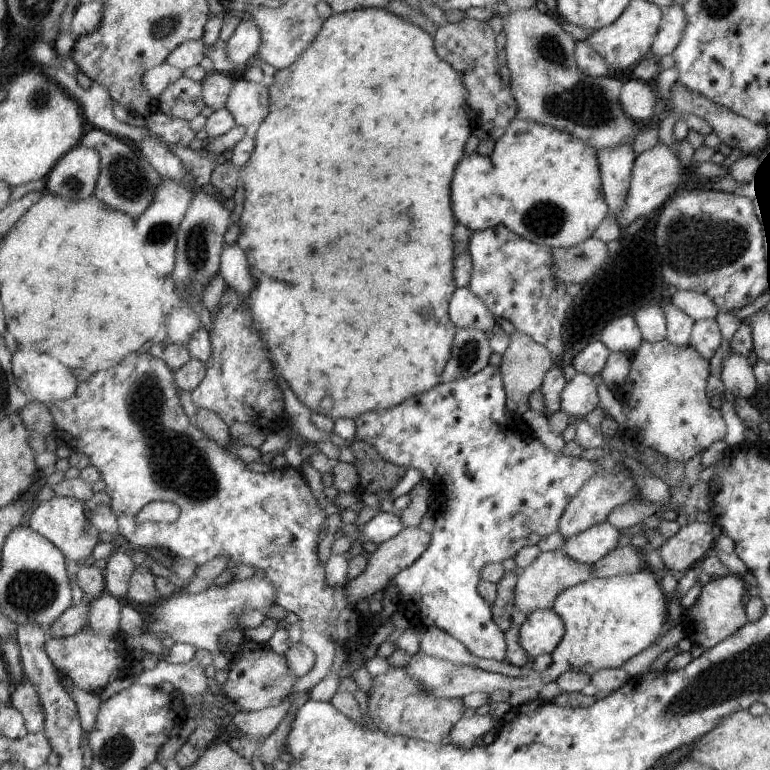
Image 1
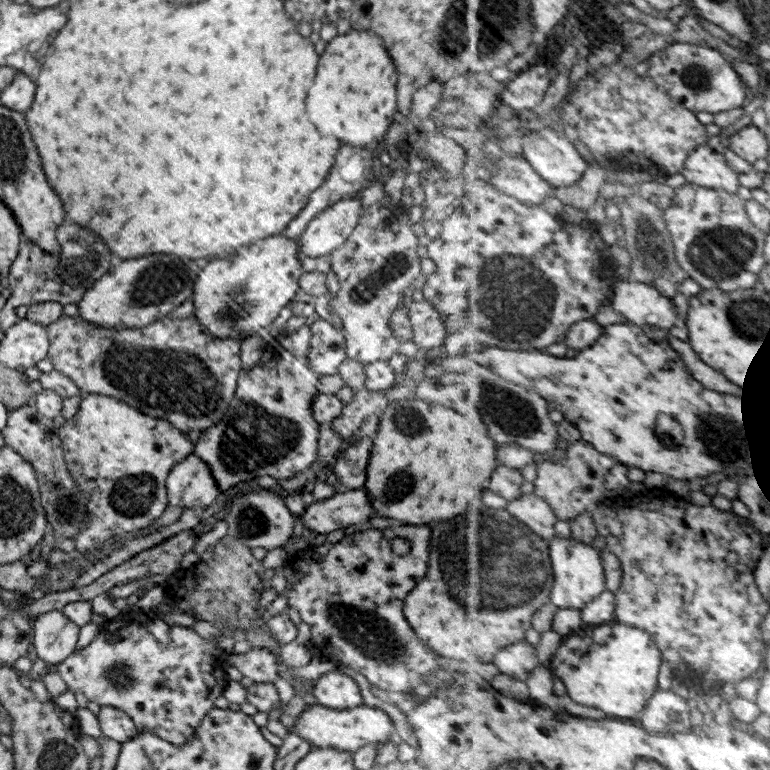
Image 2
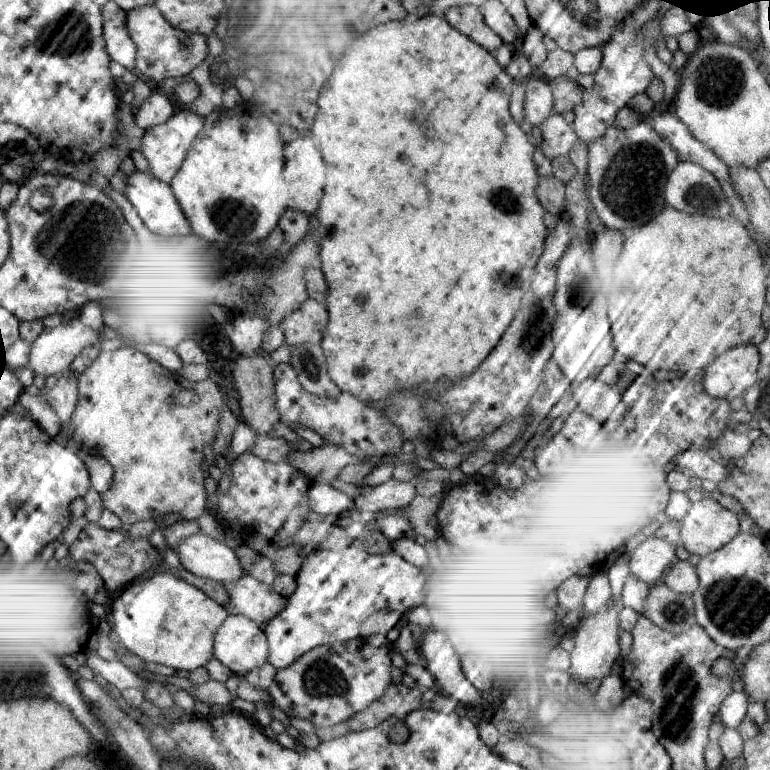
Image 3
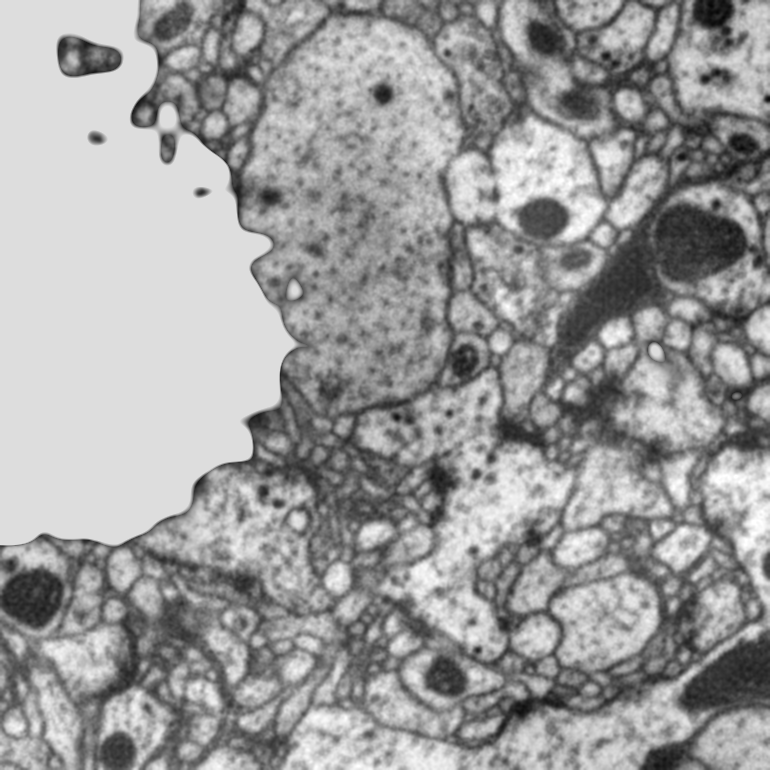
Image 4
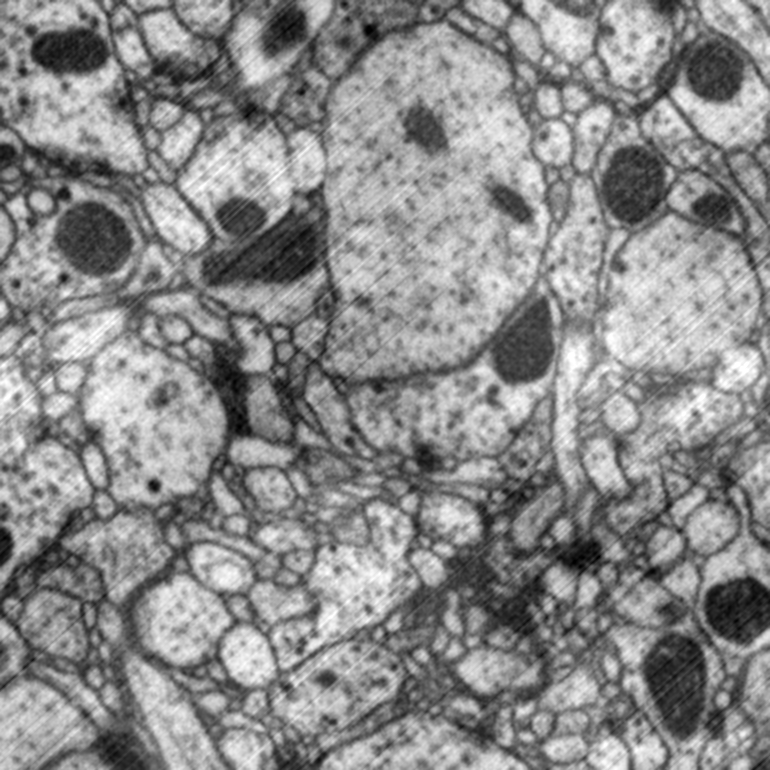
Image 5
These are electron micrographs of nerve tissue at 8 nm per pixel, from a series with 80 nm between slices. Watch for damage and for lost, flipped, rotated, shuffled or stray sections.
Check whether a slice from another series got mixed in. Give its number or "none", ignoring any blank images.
2

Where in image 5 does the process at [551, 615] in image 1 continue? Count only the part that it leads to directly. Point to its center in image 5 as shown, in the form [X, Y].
[243, 650]

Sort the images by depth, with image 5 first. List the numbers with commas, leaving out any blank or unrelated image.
5, 3, 4, 1

